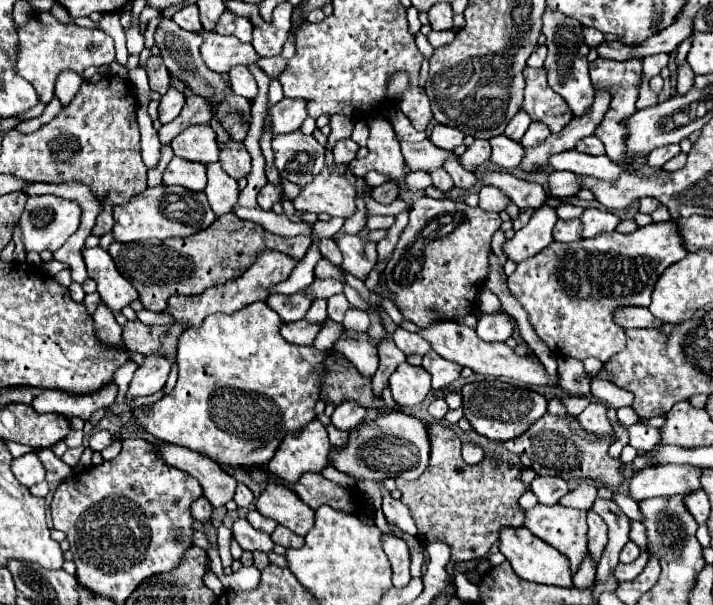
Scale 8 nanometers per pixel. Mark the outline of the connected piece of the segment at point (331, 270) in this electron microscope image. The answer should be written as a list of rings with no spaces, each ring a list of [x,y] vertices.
[[[319,259],[319,263],[315,265],[315,277],[335,277],[335,279],[341,279],[341,281],[345,281],[345,277],[339,273],[339,269],[333,265],[333,263],[329,263],[327,259]]]

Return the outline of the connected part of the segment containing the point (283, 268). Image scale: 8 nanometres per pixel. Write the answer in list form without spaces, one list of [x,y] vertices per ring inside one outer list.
[[[263,249],[259,255],[257,255],[257,261],[235,281],[229,281],[225,285],[217,285],[217,287],[211,287],[209,291],[203,291],[201,295],[191,295],[191,297],[183,297],[183,295],[175,295],[171,301],[169,301],[169,307],[165,309],[167,313],[173,315],[175,321],[183,321],[187,323],[189,327],[197,327],[207,315],[211,313],[235,313],[239,311],[241,307],[249,305],[249,303],[255,303],[255,301],[267,301],[267,289],[269,285],[273,283],[279,283],[279,281],[285,281],[291,271],[295,269],[295,265],[299,263],[301,259],[293,259],[281,251],[273,251],[273,249]]]

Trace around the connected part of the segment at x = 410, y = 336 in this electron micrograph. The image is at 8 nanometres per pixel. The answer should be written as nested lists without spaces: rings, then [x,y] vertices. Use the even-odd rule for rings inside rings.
[[[398,327],[394,332],[393,340],[405,355],[419,355],[419,357],[423,357],[431,349],[429,343],[425,343],[425,339],[421,339],[417,333],[411,333],[401,327]]]

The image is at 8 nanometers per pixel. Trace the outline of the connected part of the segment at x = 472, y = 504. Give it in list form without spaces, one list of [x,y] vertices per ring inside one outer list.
[[[431,423],[427,429],[431,439],[429,469],[417,481],[397,479],[397,489],[403,493],[401,503],[409,507],[415,519],[421,543],[445,541],[451,547],[447,571],[453,571],[457,563],[487,557],[501,527],[523,525],[523,509],[517,501],[527,487],[519,481],[521,469],[517,465],[497,461],[495,457],[485,457],[477,465],[467,465],[461,457],[461,441],[451,427]]]

